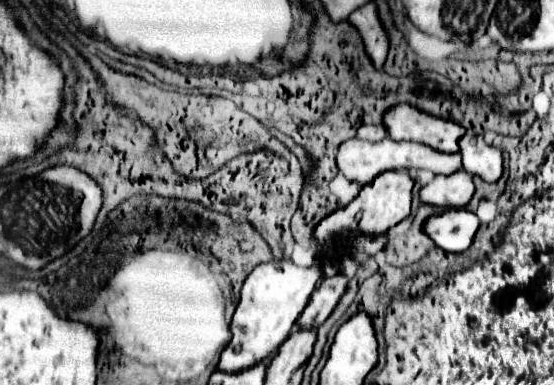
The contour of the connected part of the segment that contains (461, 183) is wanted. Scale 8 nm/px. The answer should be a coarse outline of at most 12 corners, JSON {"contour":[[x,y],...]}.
{"contour":[[461,169],[421,187],[421,203],[465,207],[473,179]]}

